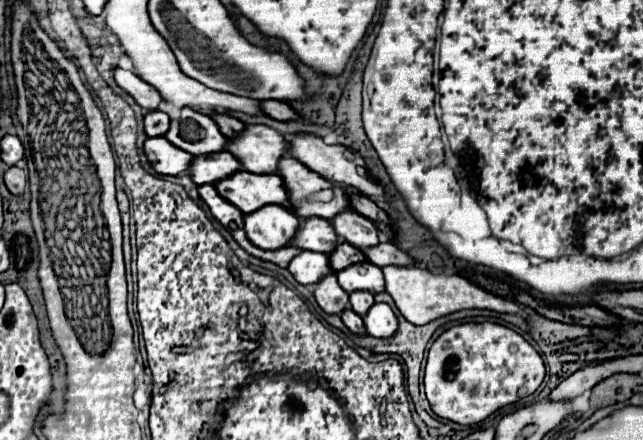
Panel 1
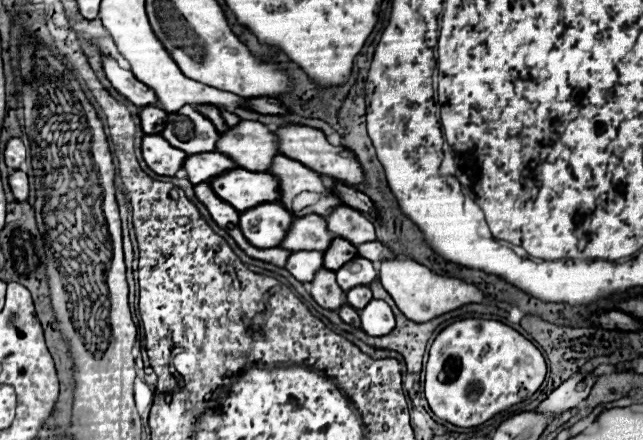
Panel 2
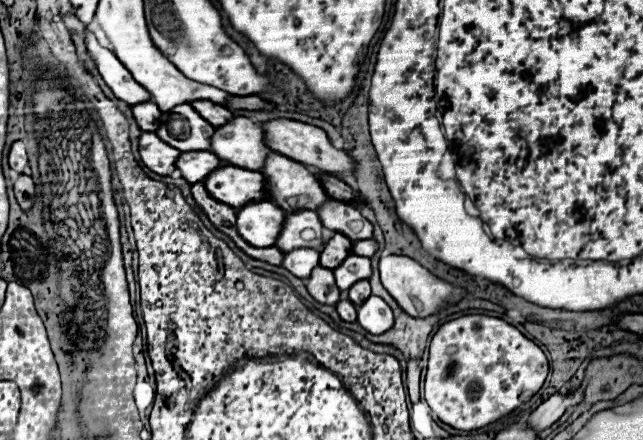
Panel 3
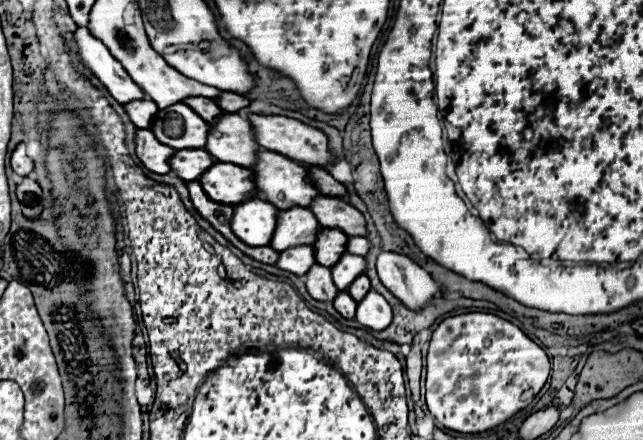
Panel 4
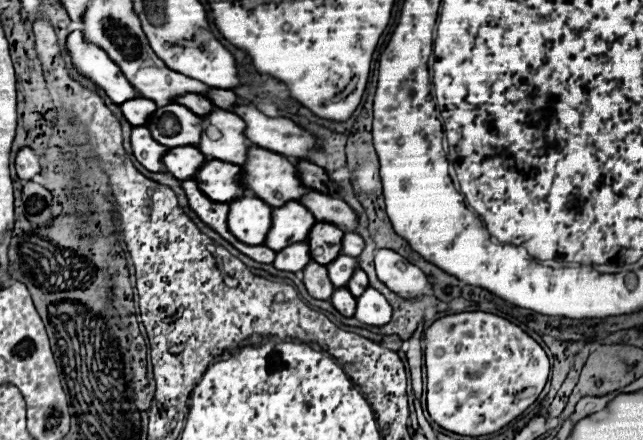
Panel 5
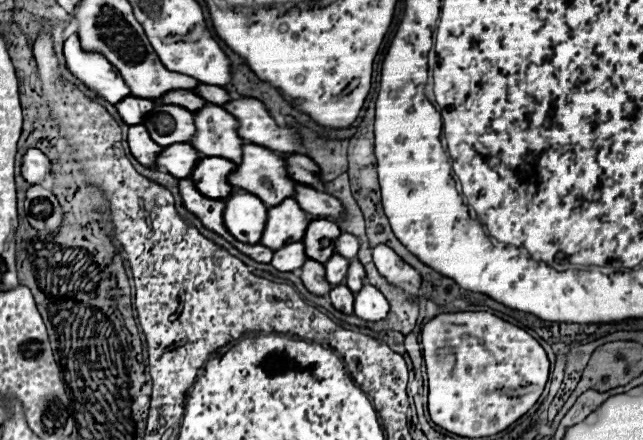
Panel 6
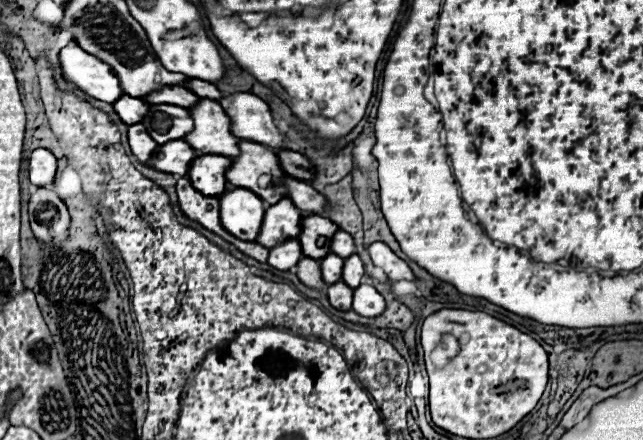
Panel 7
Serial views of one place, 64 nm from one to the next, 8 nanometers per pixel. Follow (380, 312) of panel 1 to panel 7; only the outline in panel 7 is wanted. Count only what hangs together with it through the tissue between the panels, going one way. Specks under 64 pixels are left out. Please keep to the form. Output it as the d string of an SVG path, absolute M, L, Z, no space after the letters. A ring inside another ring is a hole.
M360 284L358 288L354 288L352 308L360 316L376 316L384 310L384 298L372 284Z

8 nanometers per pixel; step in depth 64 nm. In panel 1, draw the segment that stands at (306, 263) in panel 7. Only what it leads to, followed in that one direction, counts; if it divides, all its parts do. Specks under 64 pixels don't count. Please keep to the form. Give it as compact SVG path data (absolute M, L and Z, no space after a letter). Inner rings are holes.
M328 274L320 278L318 284L314 284L314 298L318 306L328 314L340 314L348 308L348 292L344 292L334 274Z

